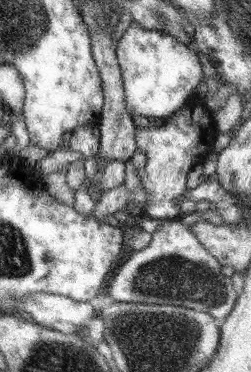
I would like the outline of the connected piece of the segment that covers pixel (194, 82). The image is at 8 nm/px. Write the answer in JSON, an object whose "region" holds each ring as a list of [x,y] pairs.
{"region":[[[132,22],[123,33],[117,48],[118,65],[122,70],[126,109],[132,116],[138,114],[160,121],[173,116],[204,80],[203,68],[196,51],[178,38],[157,29],[141,28]]]}

